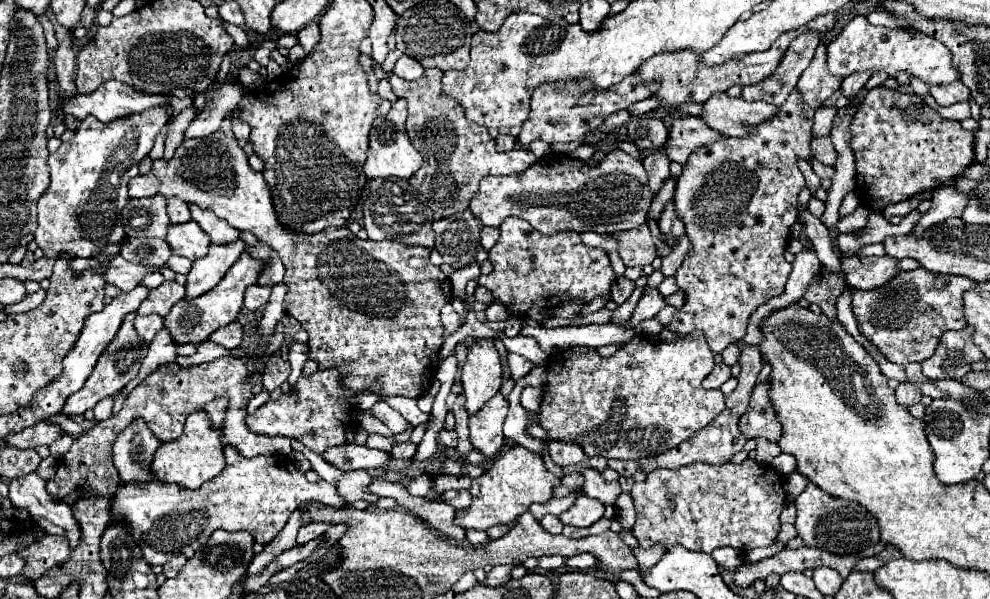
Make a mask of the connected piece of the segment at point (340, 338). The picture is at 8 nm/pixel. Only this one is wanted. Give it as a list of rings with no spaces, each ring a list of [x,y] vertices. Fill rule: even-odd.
[[[225,118],[221,128],[205,138],[185,140],[173,160],[155,160],[149,174],[139,174],[129,184],[129,196],[155,196],[161,192],[165,198],[177,196],[185,202],[195,202],[201,208],[213,210],[219,218],[227,220],[237,230],[253,232],[261,242],[271,244],[285,264],[283,284],[289,288],[285,294],[285,310],[293,316],[303,330],[307,330],[309,358],[317,362],[319,370],[337,368],[341,384],[347,390],[369,390],[379,380],[377,394],[419,398],[433,382],[439,366],[439,350],[445,340],[445,328],[439,318],[439,310],[451,300],[451,282],[439,266],[429,262],[431,250],[425,246],[405,246],[399,240],[361,240],[349,232],[349,228],[325,228],[319,234],[301,234],[287,230],[273,208],[271,190],[261,172],[251,170],[245,152],[239,148],[231,130],[231,120]]]

